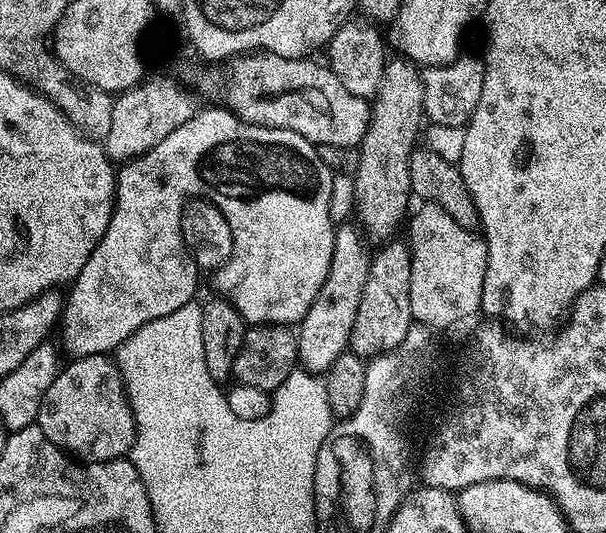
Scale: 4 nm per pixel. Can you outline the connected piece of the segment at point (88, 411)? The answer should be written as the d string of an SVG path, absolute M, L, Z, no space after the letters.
M105 354L76 358L68 363L60 369L53 384L49 384L49 392L45 392L39 409L37 425L47 433L50 442L55 442L68 454L84 462L112 462L115 458L130 455L131 445L135 442L135 417L118 365Z

